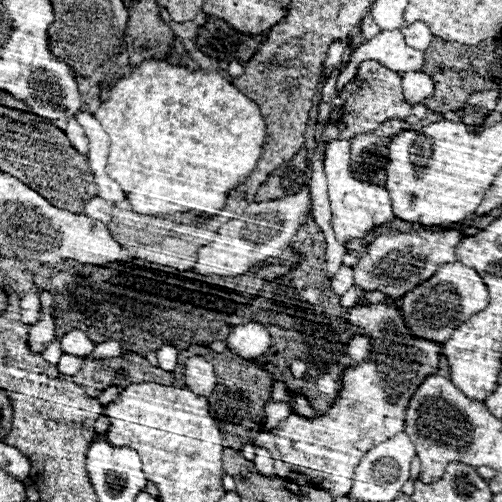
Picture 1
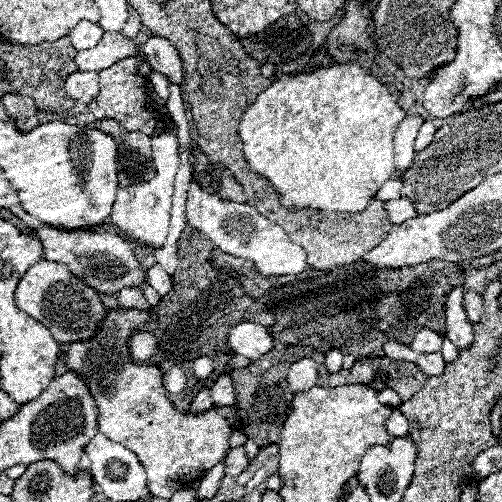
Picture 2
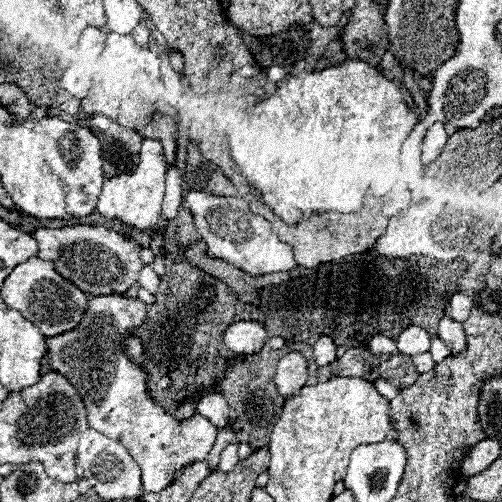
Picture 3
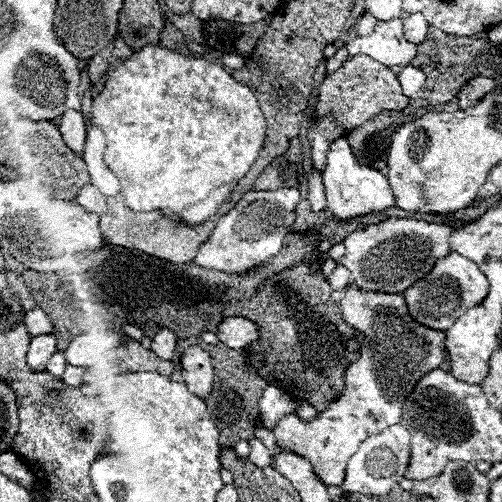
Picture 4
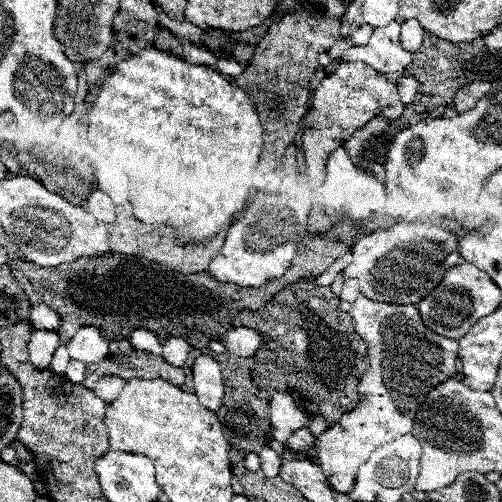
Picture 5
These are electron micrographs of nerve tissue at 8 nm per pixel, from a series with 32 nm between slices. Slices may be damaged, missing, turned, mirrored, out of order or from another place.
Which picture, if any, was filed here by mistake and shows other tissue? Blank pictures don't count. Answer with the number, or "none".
none

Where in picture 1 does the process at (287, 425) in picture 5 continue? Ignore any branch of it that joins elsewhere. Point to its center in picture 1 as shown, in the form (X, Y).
(275, 412)

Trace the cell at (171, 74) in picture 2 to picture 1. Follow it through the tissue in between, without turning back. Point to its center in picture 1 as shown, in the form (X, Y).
(334, 59)

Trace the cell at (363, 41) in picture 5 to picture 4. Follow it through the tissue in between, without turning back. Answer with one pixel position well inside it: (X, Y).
(364, 27)

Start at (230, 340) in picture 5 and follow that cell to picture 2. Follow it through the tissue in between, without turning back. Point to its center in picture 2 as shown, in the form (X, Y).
(250, 340)

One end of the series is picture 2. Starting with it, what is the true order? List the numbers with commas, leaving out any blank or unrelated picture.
2, 1, 3, 4, 5

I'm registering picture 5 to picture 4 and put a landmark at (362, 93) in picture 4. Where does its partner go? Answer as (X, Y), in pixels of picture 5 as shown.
(359, 100)

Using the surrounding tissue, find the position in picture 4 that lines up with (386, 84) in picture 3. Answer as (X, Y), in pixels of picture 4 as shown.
(121, 72)

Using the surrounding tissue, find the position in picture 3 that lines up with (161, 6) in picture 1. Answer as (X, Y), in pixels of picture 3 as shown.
(350, 10)

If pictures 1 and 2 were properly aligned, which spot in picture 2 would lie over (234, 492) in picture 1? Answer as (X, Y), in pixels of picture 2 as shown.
(267, 492)

